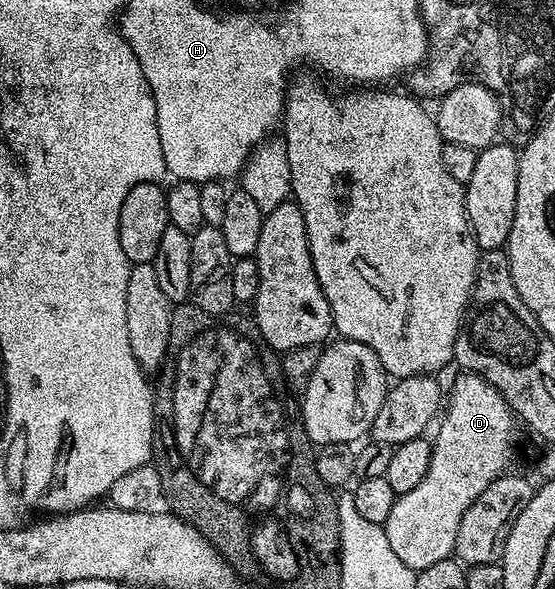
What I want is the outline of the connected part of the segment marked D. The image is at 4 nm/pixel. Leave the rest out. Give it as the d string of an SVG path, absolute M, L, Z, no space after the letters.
M467 371L460 375L453 380L453 393L448 393L447 407L436 425L433 461L423 482L397 497L395 506L391 506L391 518L383 525L391 550L416 573L454 555L459 522L463 522L467 506L508 469L505 467L513 452L515 417L509 405L482 376Z

